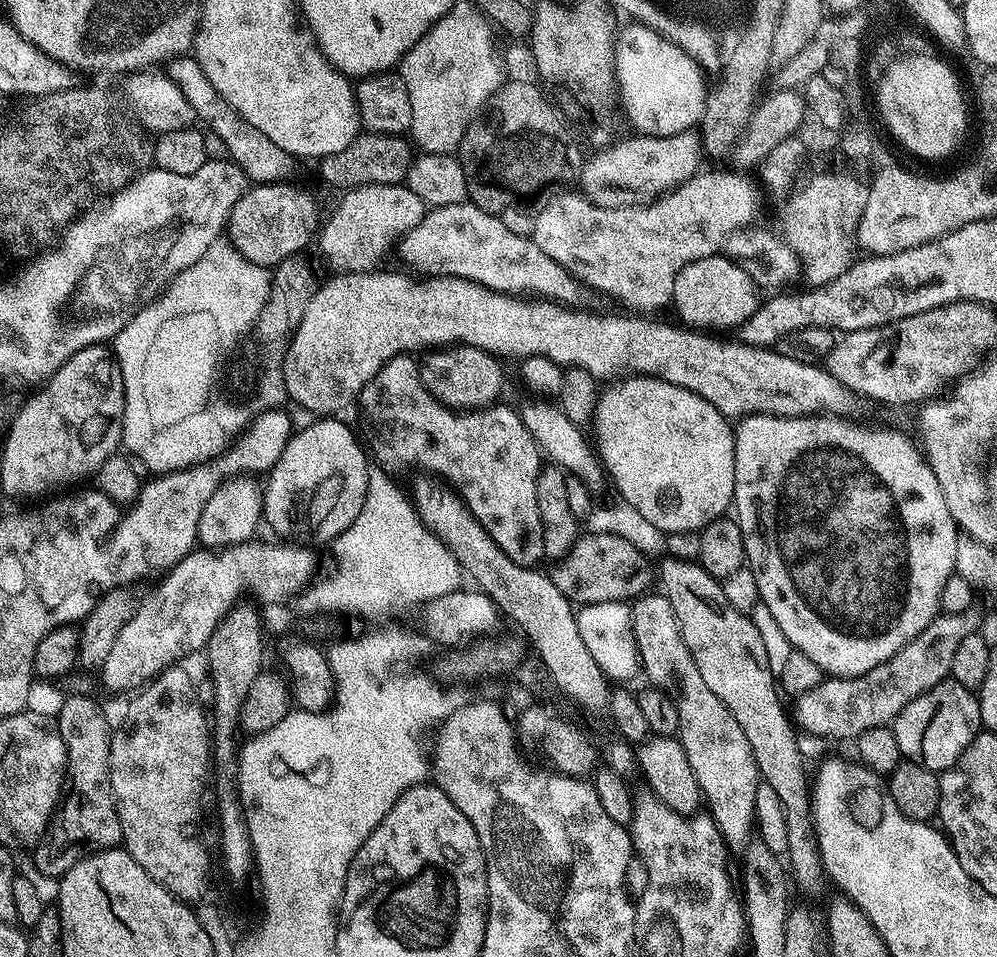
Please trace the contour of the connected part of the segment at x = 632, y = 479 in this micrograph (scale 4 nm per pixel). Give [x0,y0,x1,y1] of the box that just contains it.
[594,375,736,532]

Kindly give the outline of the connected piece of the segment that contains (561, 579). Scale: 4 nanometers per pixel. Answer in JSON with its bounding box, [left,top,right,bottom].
[551,533,654,605]

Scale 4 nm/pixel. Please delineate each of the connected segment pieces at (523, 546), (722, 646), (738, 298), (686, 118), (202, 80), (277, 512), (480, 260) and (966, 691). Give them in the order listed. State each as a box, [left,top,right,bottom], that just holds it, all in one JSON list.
[[358,355,545,568],[658,555,826,896],[671,256,758,330],[616,23,706,136],[170,54,293,185],[262,418,370,546],[398,202,585,306],[890,678,981,774]]

